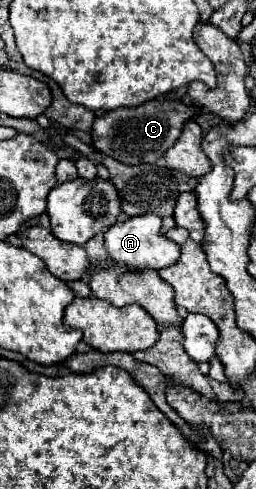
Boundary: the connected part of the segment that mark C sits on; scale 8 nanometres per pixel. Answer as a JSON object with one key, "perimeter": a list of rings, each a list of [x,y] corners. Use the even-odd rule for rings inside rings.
{"perimeter":[[[150,100],[136,108],[116,108],[98,116],[92,124],[92,146],[122,164],[156,164],[180,138],[182,126],[194,116],[194,107],[172,100]]]}

